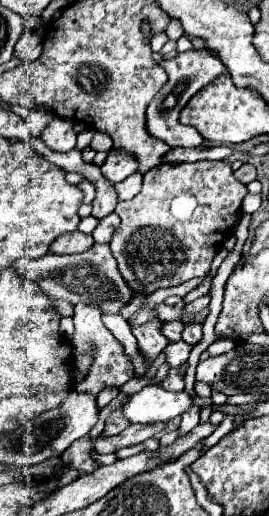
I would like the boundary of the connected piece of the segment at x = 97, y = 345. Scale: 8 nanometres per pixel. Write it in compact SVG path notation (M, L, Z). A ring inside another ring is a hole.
M77 304L75 306L75 316L73 316L75 334L71 338L71 342L73 342L73 356L85 354L89 348L93 348L93 354L91 354L93 364L89 368L87 378L81 384L75 386L77 392L93 392L93 394L99 394L107 386L121 388L125 382L129 382L135 376L133 360L125 354L123 344L105 328L105 324L101 322L101 316L103 316L101 310L99 308L93 308L89 304Z

